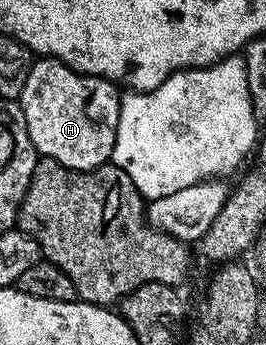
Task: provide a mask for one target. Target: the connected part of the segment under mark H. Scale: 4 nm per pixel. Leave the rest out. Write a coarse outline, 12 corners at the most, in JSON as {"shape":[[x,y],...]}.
{"shape":[[34,59],[19,103],[41,156],[110,163],[122,93]]}

